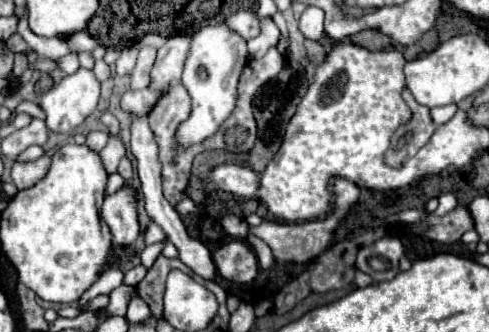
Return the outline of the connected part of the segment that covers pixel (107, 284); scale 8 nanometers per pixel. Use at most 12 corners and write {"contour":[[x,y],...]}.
{"contour":[[119,267],[105,271],[79,297],[85,307],[101,293],[115,291],[123,283]]}

